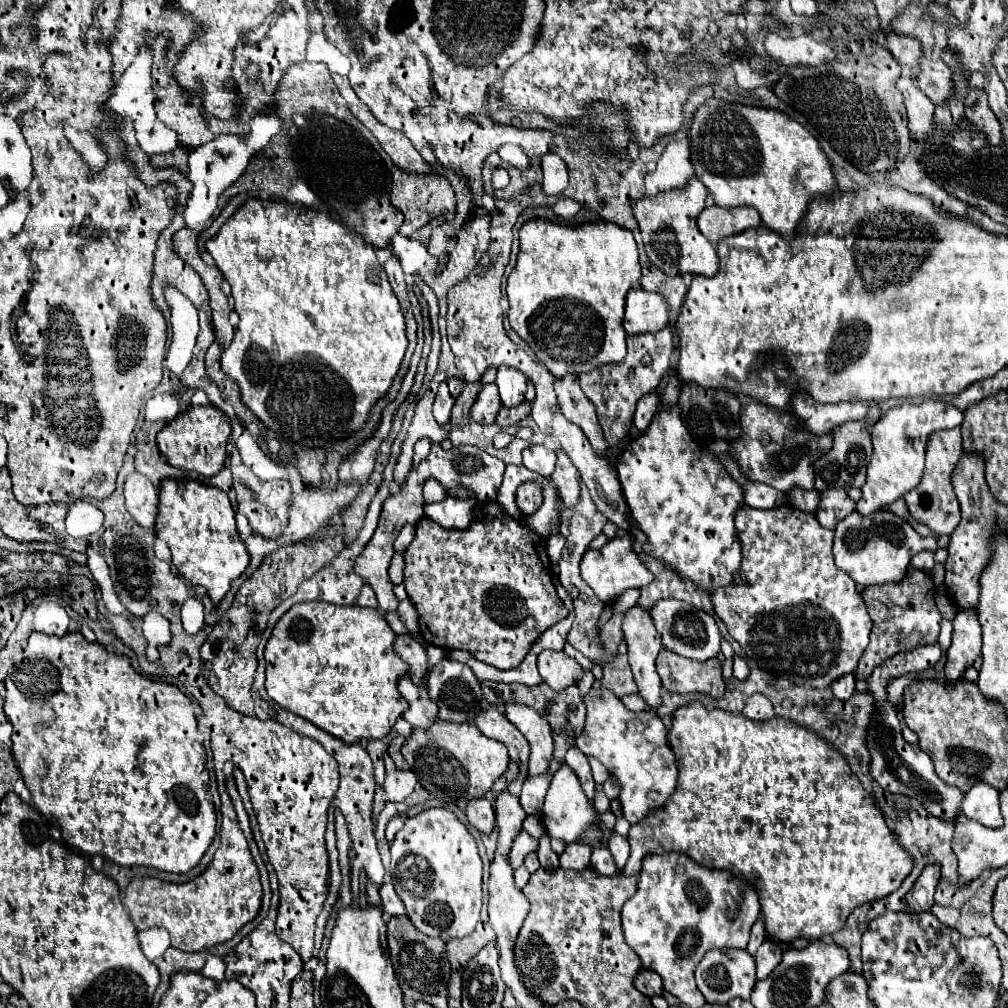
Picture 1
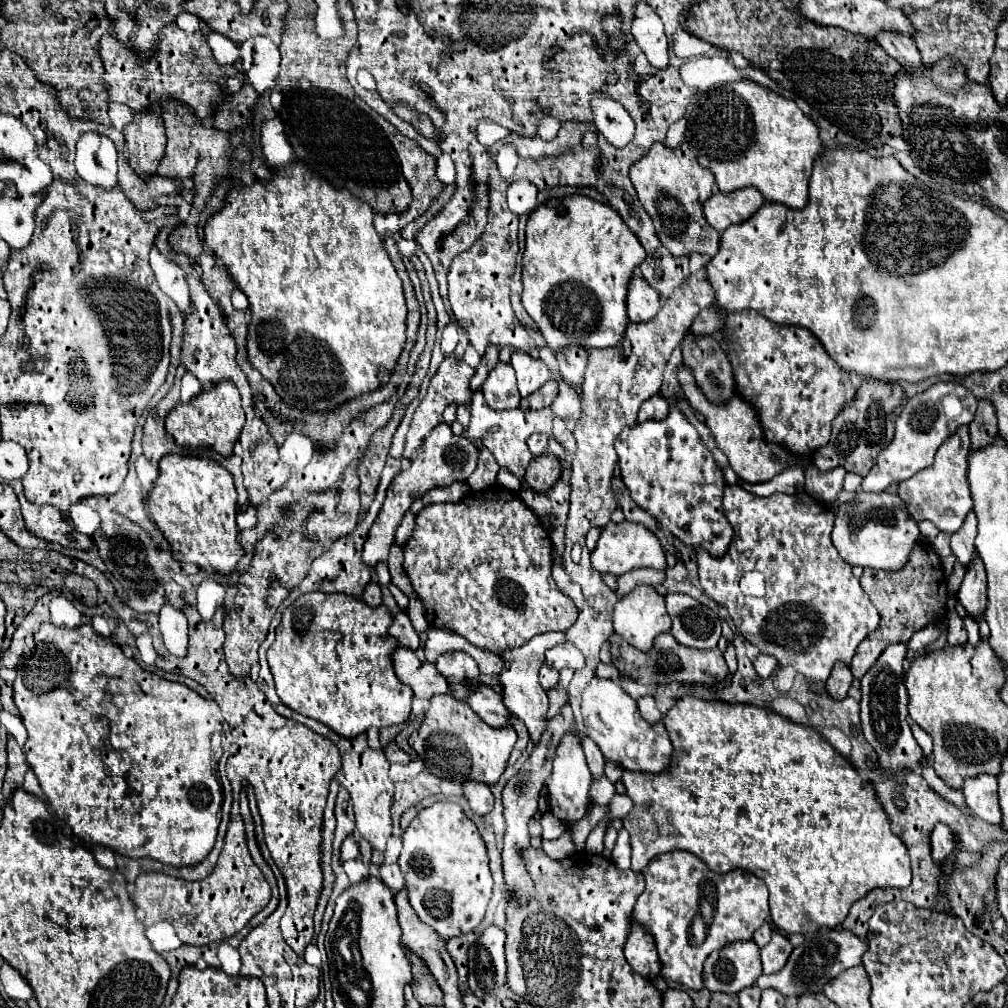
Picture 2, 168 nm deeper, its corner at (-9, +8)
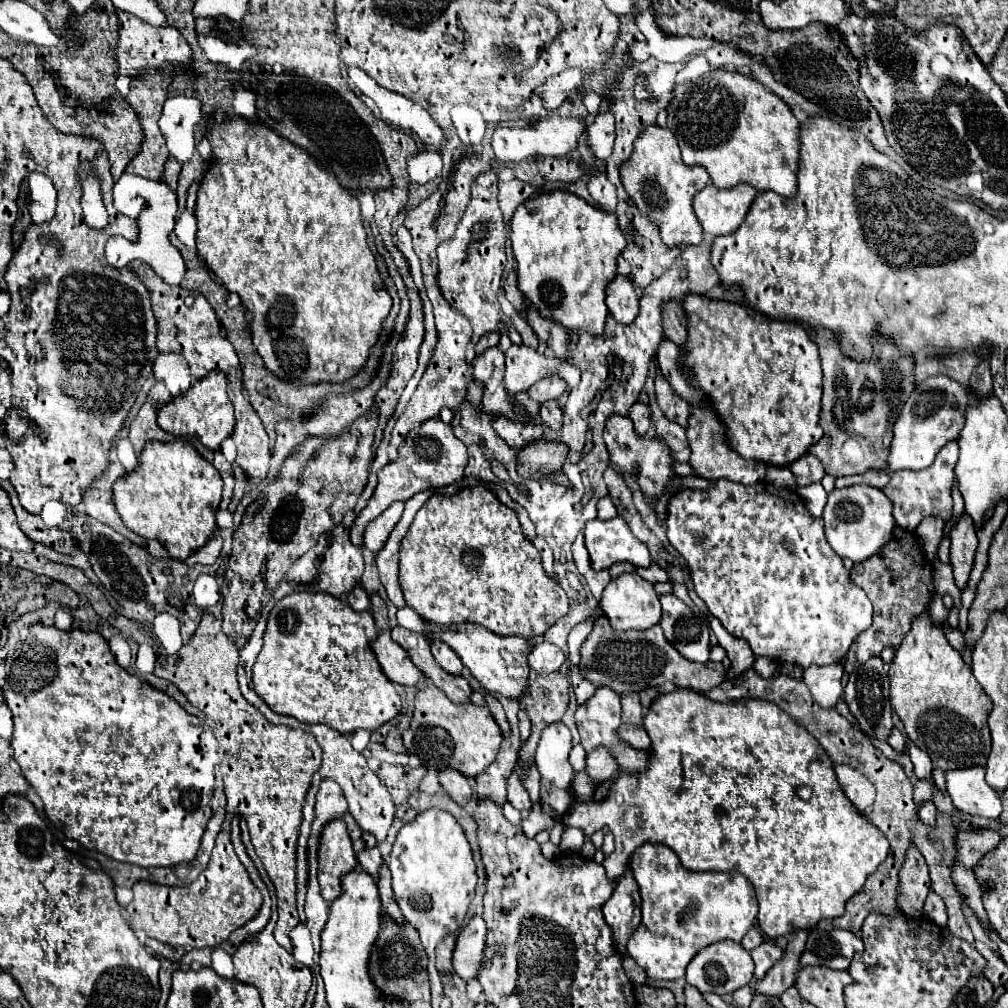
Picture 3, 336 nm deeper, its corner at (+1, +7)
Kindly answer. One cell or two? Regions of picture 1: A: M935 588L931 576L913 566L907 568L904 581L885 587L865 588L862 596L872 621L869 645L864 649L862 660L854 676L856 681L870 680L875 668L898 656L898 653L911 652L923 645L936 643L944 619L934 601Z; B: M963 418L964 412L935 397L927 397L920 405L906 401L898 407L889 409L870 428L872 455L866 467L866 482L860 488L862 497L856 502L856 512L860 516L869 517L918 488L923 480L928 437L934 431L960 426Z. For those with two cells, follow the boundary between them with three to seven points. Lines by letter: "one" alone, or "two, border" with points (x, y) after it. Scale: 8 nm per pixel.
A: one
B: one

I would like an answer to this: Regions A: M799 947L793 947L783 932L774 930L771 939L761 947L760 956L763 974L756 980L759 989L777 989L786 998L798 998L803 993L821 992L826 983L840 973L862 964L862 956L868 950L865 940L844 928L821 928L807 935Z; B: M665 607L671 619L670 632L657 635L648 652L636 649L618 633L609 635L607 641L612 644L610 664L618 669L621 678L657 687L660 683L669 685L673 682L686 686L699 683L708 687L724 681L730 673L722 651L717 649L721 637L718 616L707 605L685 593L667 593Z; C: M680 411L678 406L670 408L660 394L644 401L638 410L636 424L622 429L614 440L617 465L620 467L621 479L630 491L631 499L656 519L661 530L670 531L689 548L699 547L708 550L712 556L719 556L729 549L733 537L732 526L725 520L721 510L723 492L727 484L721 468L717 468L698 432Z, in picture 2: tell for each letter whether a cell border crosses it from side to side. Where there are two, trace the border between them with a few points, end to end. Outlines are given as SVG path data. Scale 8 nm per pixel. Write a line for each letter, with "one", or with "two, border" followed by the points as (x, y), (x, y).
A: two, border (794, 947), (789, 953), (787, 961), (779, 970), (763, 974)
B: two, border (670, 631), (678, 641), (686, 646), (700, 650), (716, 649)
C: two, border (669, 407), (667, 414), (661, 420), (649, 419), (637, 422)

